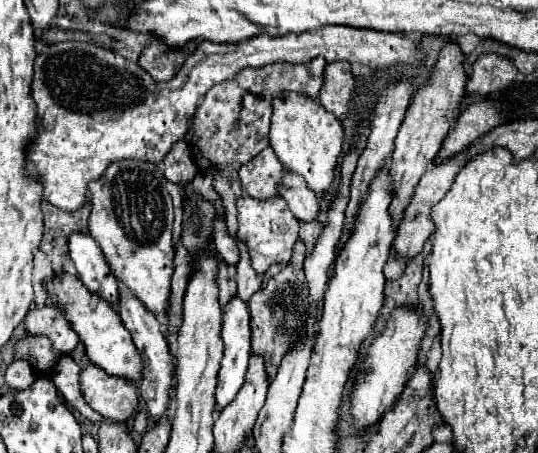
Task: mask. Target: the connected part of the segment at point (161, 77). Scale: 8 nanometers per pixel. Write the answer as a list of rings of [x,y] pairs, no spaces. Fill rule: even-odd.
[[[154,39],[140,55],[138,63],[142,63],[142,67],[154,75],[156,81],[170,81],[176,75],[176,69],[182,67],[182,63],[186,61],[188,51],[186,49],[172,49],[166,43]]]

